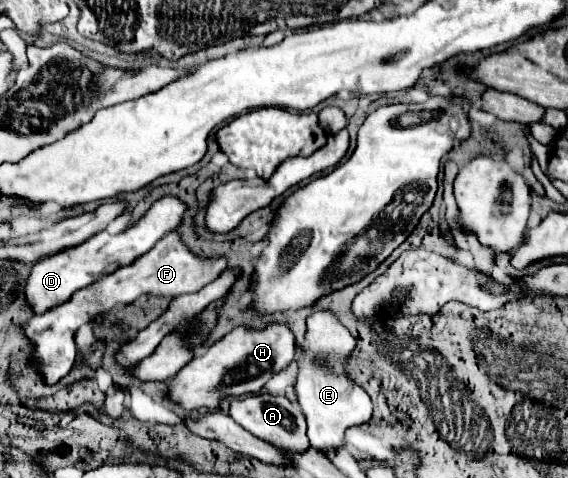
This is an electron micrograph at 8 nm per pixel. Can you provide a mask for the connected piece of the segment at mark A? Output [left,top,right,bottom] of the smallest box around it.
[231,394,309,452]

